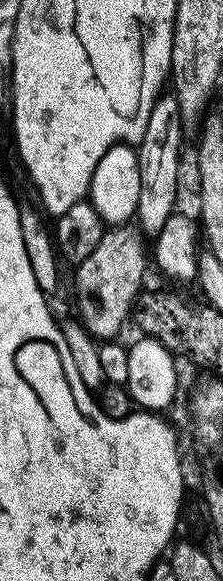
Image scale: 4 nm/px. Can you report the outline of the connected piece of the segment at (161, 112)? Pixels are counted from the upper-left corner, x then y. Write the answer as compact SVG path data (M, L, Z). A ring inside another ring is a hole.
M160 95L151 105L151 117L143 139L138 141L137 155L141 170L141 198L137 198L137 224L144 237L155 238L165 222L177 208L179 189L179 143L183 140L183 128L179 103L174 95Z

